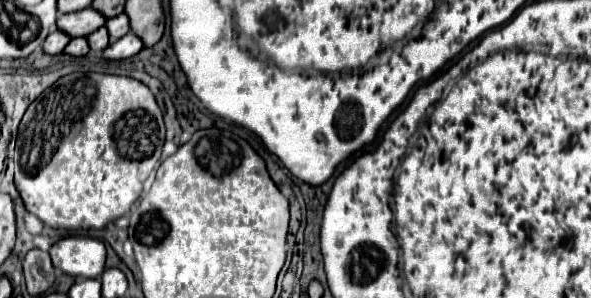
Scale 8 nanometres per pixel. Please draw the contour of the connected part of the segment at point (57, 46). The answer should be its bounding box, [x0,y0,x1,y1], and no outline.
[43,30,71,54]

